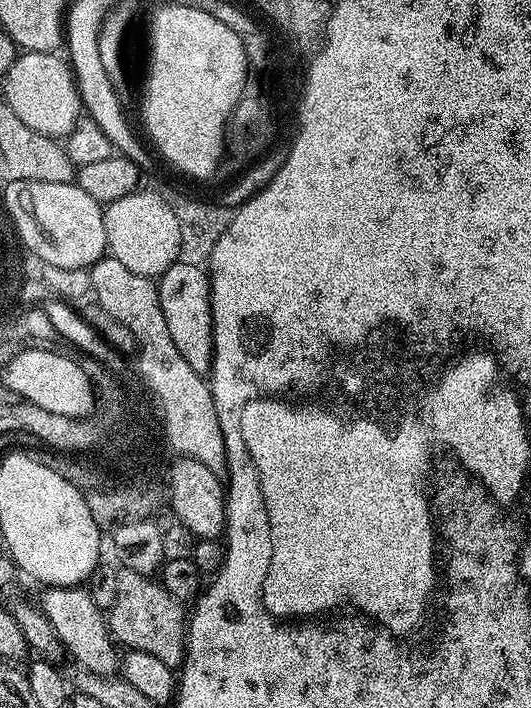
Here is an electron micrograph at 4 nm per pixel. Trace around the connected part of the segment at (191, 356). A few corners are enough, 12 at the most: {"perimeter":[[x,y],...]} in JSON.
{"perimeter":[[199,263],[158,277],[178,356],[211,373],[212,281]]}

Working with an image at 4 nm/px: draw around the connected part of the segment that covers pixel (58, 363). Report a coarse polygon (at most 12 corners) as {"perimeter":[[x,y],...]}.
{"perimeter":[[28,346],[4,364],[3,387],[66,418],[97,411],[75,359]]}

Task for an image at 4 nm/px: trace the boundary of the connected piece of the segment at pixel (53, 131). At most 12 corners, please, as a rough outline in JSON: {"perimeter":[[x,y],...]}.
{"perimeter":[[21,51],[3,99],[38,134],[82,118],[76,76],[56,52]]}

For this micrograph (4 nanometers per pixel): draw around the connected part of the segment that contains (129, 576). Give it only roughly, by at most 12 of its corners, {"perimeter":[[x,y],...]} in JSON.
{"perimeter":[[117,571],[117,645],[186,660],[186,608],[163,583]]}

